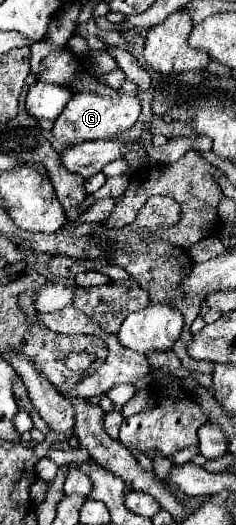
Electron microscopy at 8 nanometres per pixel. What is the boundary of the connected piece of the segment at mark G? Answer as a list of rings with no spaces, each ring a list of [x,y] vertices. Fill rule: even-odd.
[[[118,91],[116,97],[102,97],[98,93],[74,93],[60,117],[54,121],[52,135],[56,137],[58,143],[62,145],[78,145],[84,141],[94,141],[94,139],[112,139],[138,121],[140,115],[140,101],[136,95],[128,95]]]

